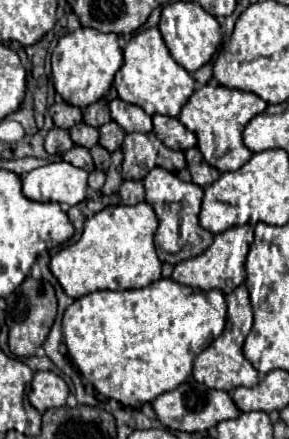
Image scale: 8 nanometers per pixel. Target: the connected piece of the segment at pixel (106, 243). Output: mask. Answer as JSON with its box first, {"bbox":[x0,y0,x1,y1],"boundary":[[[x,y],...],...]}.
{"bbox":[50,202,162,298],"boundary":[[[140,202],[136,206],[108,206],[86,220],[78,242],[52,256],[50,270],[70,298],[80,298],[96,290],[144,288],[160,280],[162,262],[154,248],[156,228],[158,220],[148,202]]]}

